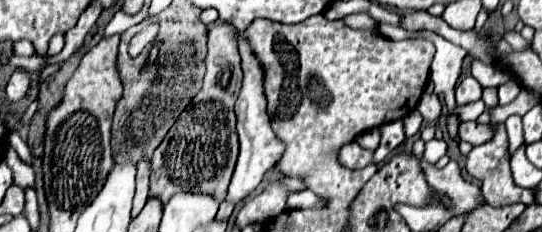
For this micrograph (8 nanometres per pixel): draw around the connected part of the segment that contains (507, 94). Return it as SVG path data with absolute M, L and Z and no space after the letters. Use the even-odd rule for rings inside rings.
M505 82L505 84L501 84L499 88L497 88L497 92L499 92L499 104L503 106L503 104L509 104L511 100L515 100L515 96L519 94L519 86L515 84L515 82Z

